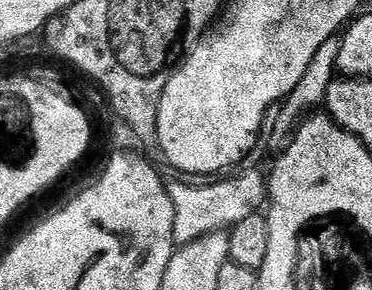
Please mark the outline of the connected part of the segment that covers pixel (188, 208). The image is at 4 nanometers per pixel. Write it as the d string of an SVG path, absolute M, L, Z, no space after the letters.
M248 169L237 177L227 177L213 180L216 181L213 185L187 185L184 181L168 185L168 194L174 203L174 235L177 246L188 245L207 233L231 230L232 226L242 223L246 215L254 215L265 204L268 187L263 172L260 174L256 169Z

